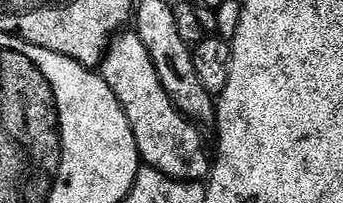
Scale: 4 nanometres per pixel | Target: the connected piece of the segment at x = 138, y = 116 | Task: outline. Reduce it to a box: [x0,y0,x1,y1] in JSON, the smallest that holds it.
[100,29,212,183]

